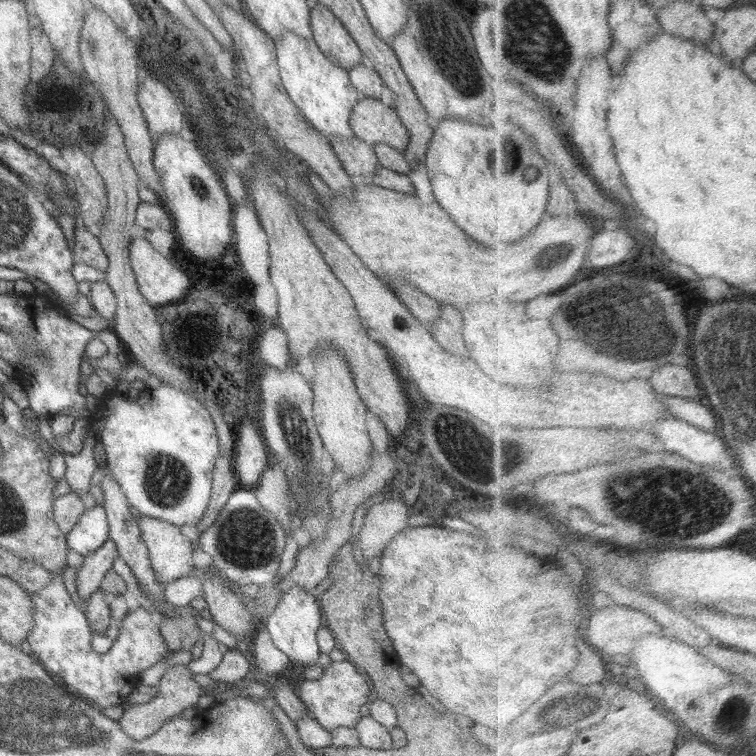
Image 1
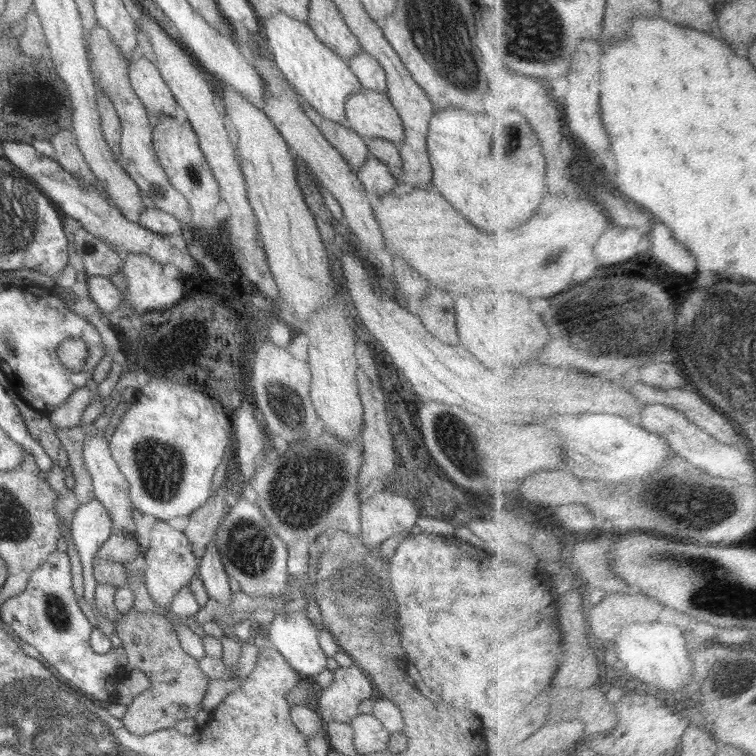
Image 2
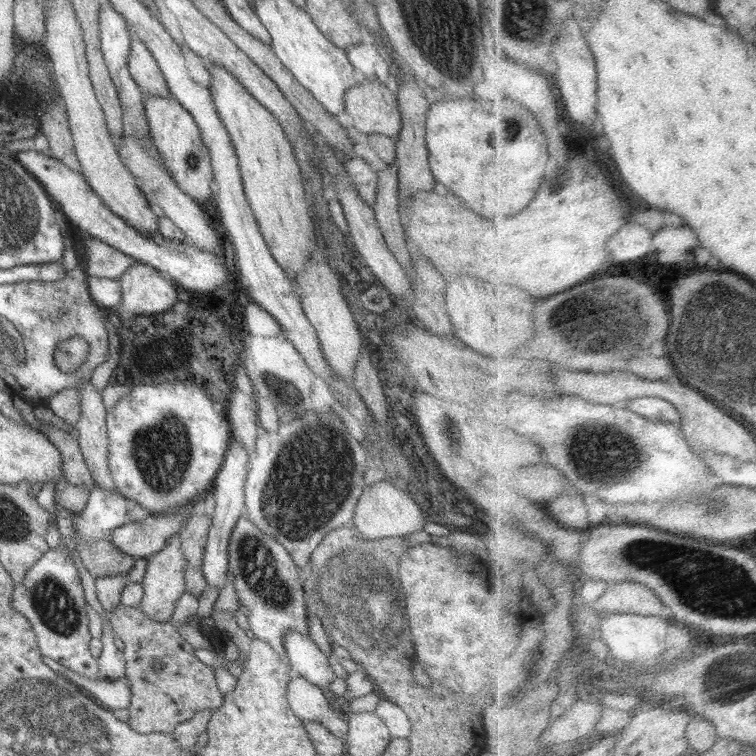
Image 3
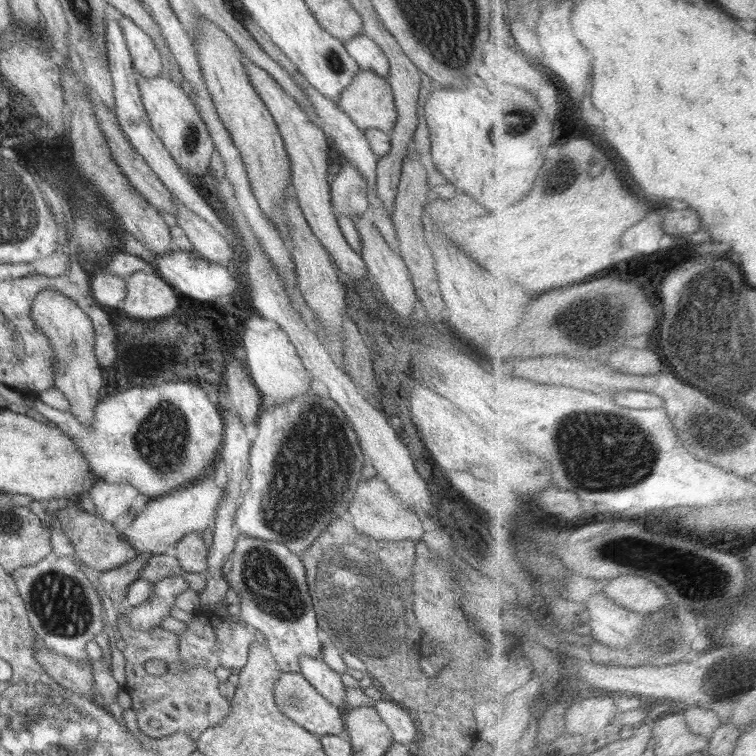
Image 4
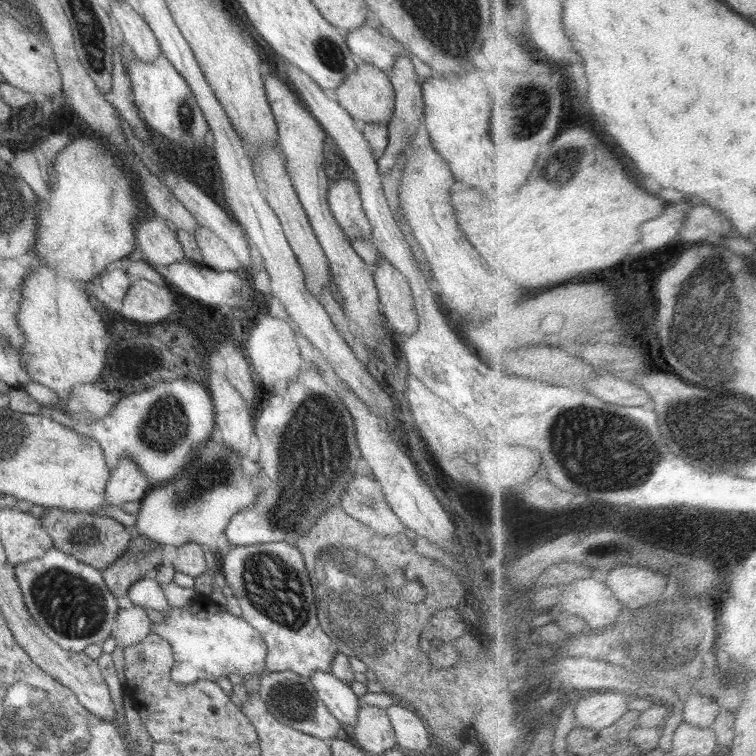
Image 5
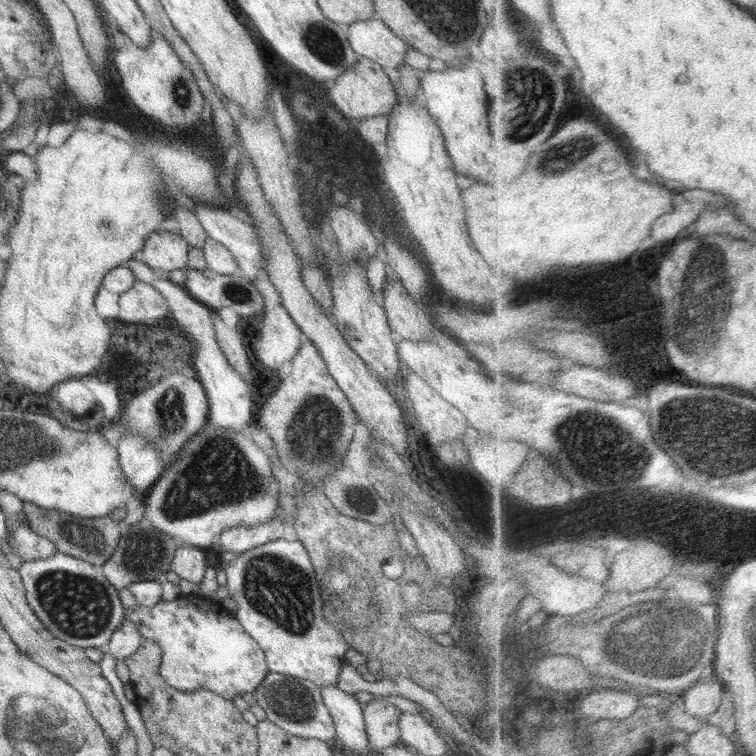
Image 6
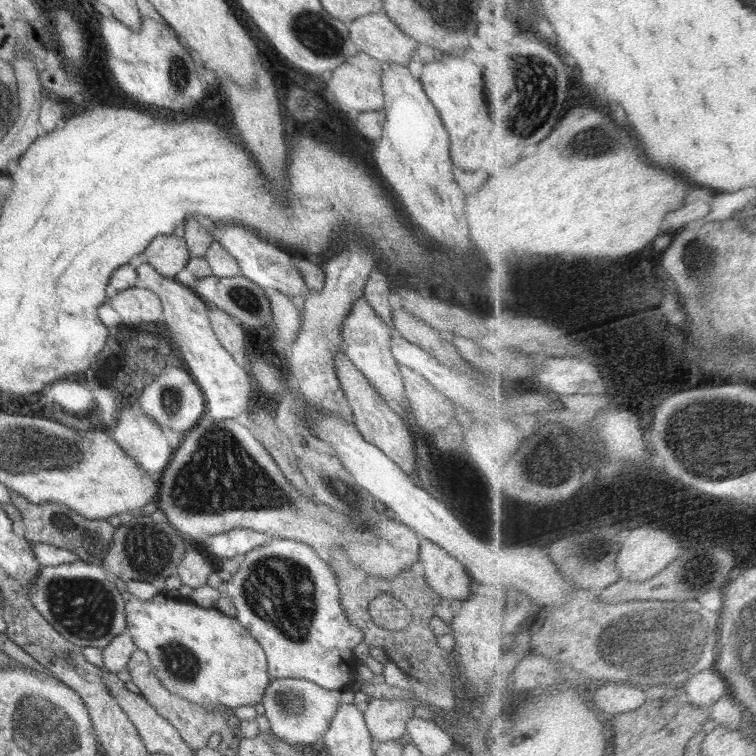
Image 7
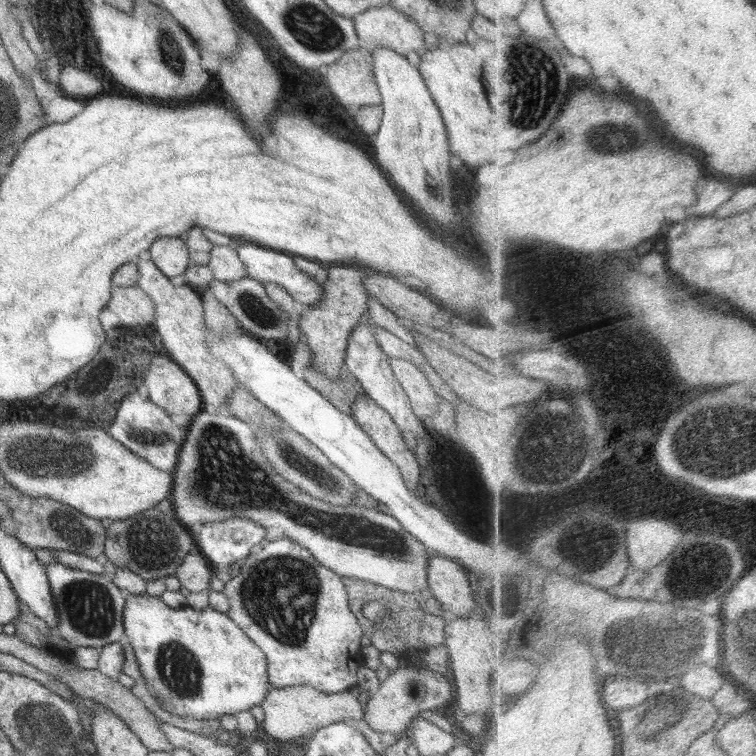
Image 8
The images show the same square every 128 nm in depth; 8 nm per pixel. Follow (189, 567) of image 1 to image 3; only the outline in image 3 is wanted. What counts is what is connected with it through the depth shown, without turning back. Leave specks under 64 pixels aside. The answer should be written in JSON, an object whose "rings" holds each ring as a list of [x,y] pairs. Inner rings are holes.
{"rings":[[[178,534],[170,536],[166,540],[166,546],[160,552],[147,557],[147,568],[141,582],[144,596],[139,604],[142,612],[146,612],[146,616],[150,616],[152,620],[158,620],[158,622],[171,621],[179,598],[186,593],[184,580],[186,566],[190,565],[188,560],[184,558],[184,552],[180,550],[180,536]]]}

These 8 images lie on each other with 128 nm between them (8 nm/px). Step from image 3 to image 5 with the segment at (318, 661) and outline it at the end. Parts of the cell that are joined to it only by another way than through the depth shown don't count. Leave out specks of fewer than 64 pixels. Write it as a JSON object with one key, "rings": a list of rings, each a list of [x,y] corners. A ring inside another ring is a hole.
{"rings":[[[314,672],[310,680],[320,700],[341,724],[344,735],[349,736],[348,731],[358,723],[362,707],[358,695],[332,673]]]}

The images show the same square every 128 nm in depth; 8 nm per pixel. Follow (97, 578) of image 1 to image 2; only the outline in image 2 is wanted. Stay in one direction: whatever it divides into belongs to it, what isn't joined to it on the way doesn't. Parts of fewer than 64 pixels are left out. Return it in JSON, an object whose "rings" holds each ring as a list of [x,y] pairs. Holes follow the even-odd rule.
{"rings":[[[126,531],[116,532],[98,550],[96,556],[100,559],[122,563],[132,562],[137,556],[141,556],[145,548],[140,545],[138,538],[128,535]]]}

